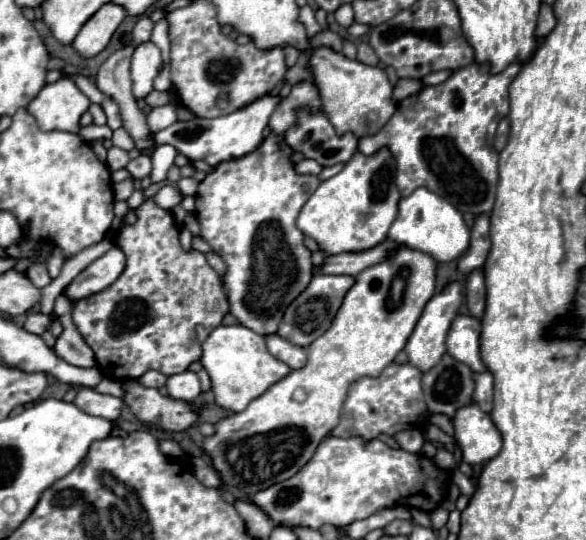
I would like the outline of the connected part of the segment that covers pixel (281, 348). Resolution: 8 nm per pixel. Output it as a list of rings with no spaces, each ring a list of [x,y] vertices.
[[[265,335],[267,339],[267,349],[271,351],[273,357],[279,361],[287,363],[291,369],[301,369],[307,363],[307,351],[303,347],[297,347],[289,343],[287,339],[281,339],[279,335]]]

